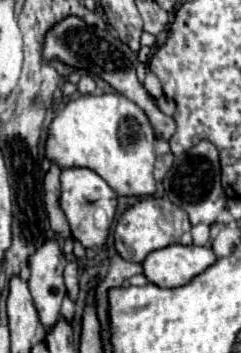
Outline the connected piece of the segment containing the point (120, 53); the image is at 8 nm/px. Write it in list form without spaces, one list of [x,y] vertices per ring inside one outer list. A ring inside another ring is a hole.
[[[69,16],[65,20],[61,20],[57,26],[53,26],[49,32],[47,32],[47,38],[45,38],[45,46],[43,46],[43,54],[45,54],[45,60],[51,60],[51,58],[59,58],[63,60],[65,64],[69,66],[75,66],[75,70],[83,70],[87,74],[97,74],[101,76],[105,82],[109,82],[117,92],[121,92],[123,96],[127,96],[129,100],[133,100],[135,104],[139,104],[149,120],[151,120],[151,126],[155,128],[155,132],[169,140],[173,134],[175,134],[175,122],[171,116],[163,114],[147,96],[145,88],[139,84],[137,80],[137,74],[135,74],[135,60],[137,60],[137,54],[131,52],[131,48],[127,44],[123,44],[119,38],[113,38],[111,34],[107,34],[105,30],[99,30],[99,28],[93,28],[93,26],[87,26],[81,18],[77,16]]]

